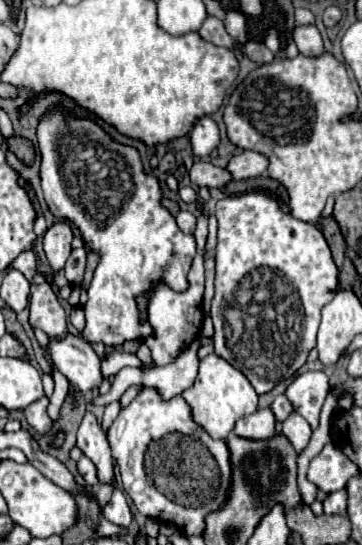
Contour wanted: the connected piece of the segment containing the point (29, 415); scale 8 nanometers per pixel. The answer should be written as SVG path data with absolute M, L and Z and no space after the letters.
M43 398L43 400L37 400L35 404L31 404L31 406L25 408L25 418L27 418L29 426L33 426L35 430L39 430L43 434L49 432L51 426L53 426L51 418L47 416L47 406L49 406L49 400Z

